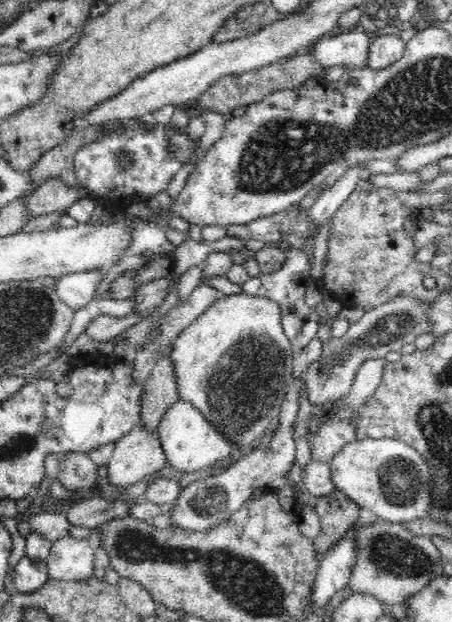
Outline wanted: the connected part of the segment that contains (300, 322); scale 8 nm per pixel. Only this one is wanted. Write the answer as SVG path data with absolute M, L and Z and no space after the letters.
M286 247L287 260L279 272L271 274L260 273L257 278L250 278L243 284L243 293L250 296L263 296L275 301L281 306L281 325L287 335L294 353L300 354L302 350L315 338L318 332L319 315L314 307L305 303L306 286L310 277L309 256L299 248Z

